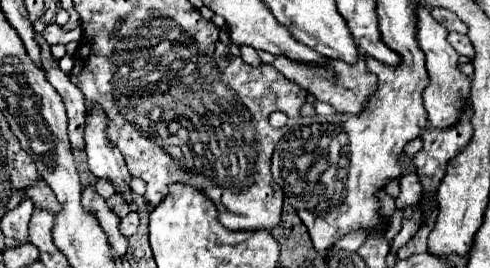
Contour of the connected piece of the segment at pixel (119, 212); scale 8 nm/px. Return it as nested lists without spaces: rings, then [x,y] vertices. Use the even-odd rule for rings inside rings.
[[[116,194],[112,196],[112,198],[108,198],[106,200],[108,202],[108,208],[118,216],[118,218],[124,218],[128,212],[130,212],[130,206],[128,206],[128,202],[122,202]]]

